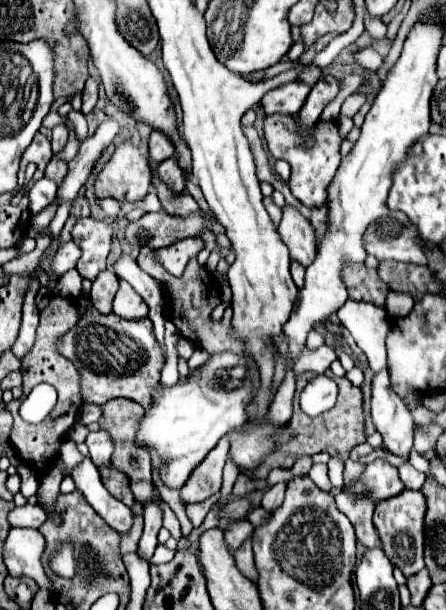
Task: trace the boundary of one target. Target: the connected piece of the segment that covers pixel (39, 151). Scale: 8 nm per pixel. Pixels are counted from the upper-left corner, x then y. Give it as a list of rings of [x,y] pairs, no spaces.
[[[37,132],[33,142],[29,144],[29,148],[23,152],[20,160],[20,168],[18,171],[18,186],[23,187],[25,184],[25,170],[29,163],[37,162],[37,178],[41,178],[45,174],[45,166],[49,164],[53,152],[51,152],[51,142]]]

